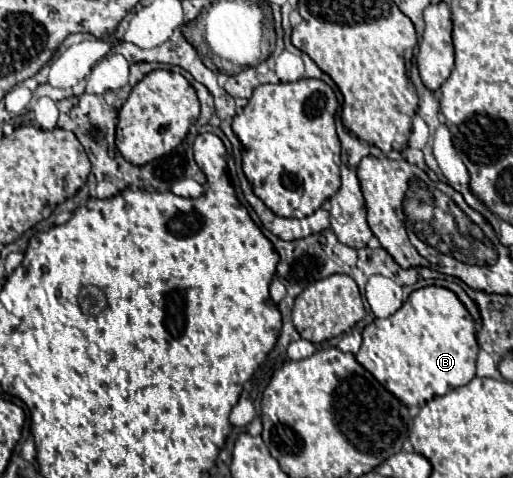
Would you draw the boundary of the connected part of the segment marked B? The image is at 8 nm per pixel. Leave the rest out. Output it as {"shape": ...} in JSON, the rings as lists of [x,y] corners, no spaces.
{"shape":[[[425,286],[411,292],[395,314],[373,320],[363,330],[363,344],[355,358],[405,406],[423,406],[431,398],[471,382],[477,354],[475,322],[461,300],[447,288]]]}

